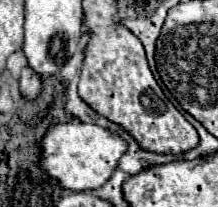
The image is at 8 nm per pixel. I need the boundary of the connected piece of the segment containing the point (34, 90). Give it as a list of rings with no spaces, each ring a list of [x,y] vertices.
[[[23,68],[19,78],[19,90],[21,90],[21,96],[28,100],[34,100],[41,92],[41,80],[31,68]]]

